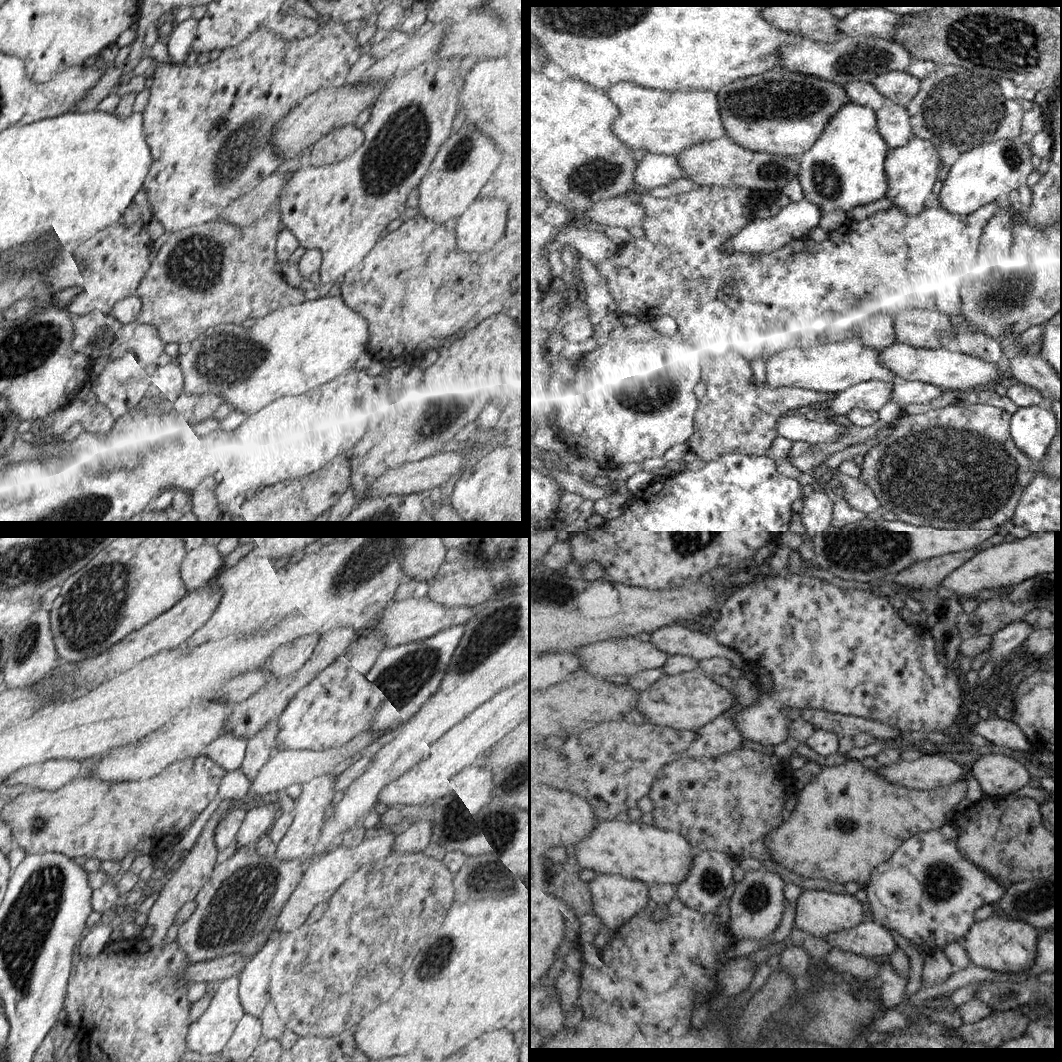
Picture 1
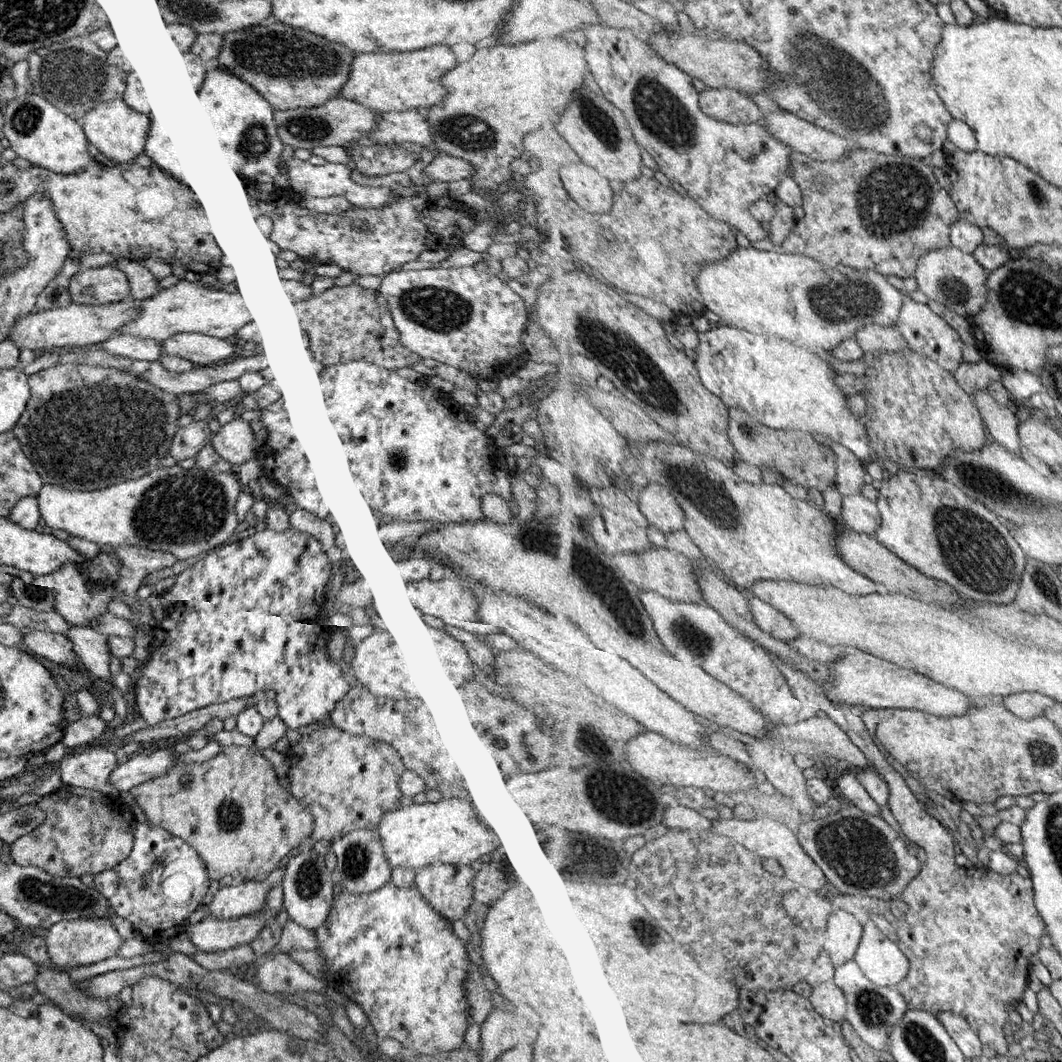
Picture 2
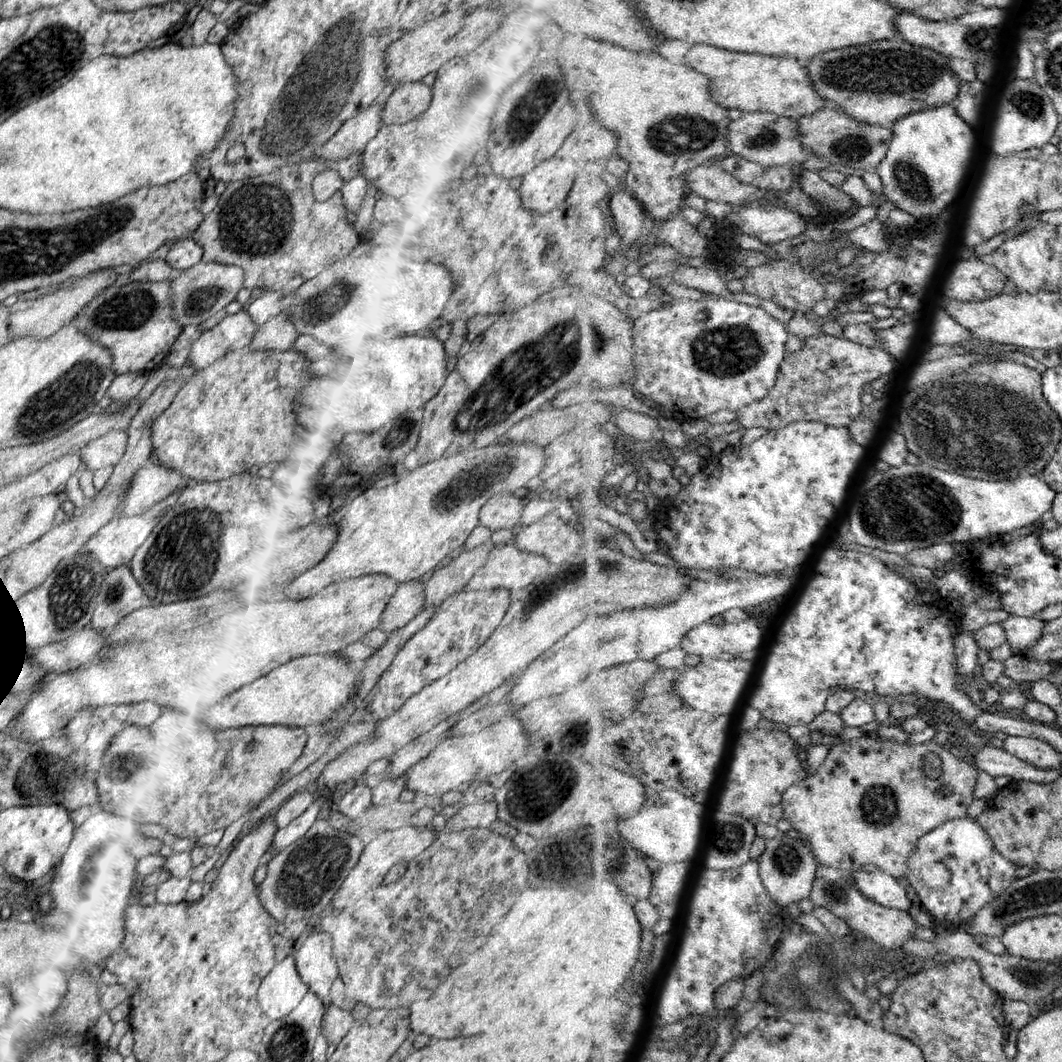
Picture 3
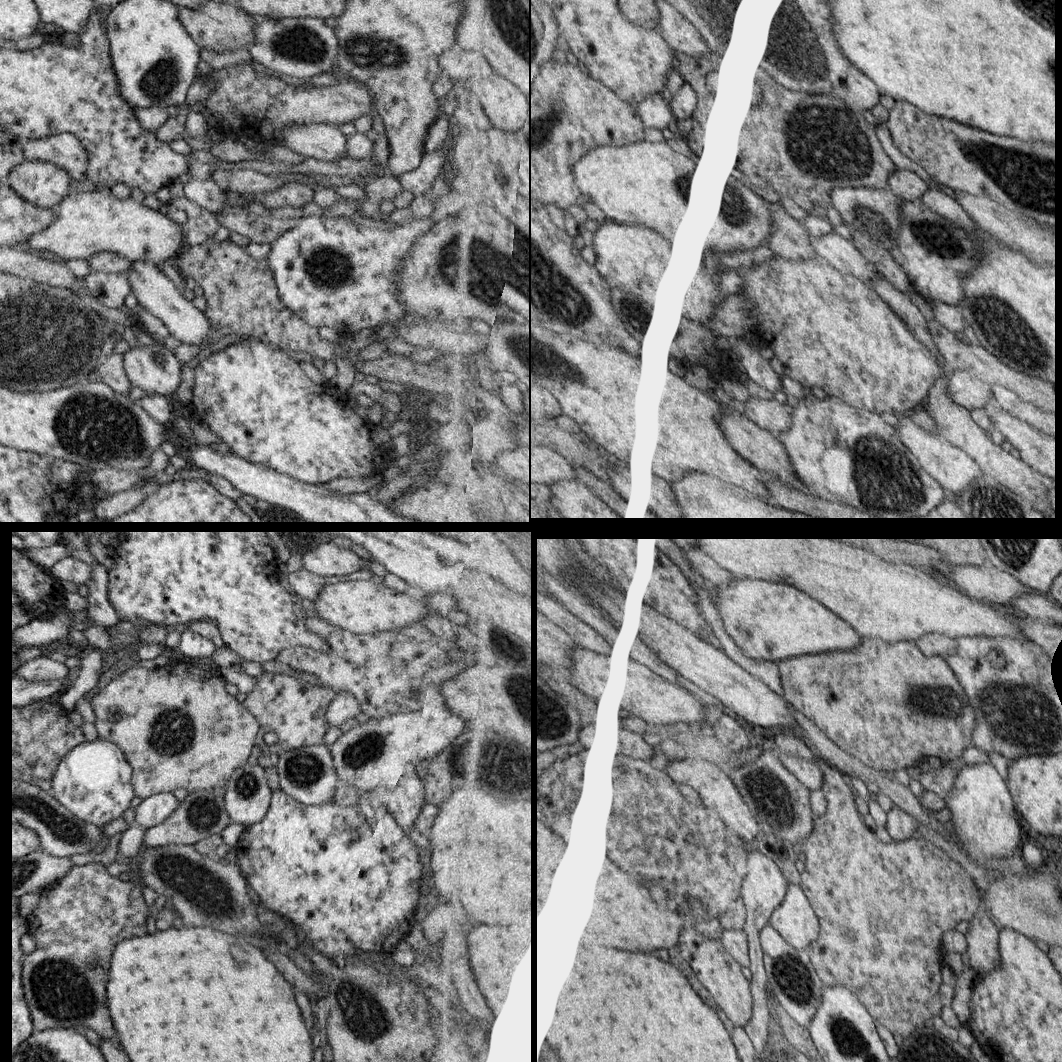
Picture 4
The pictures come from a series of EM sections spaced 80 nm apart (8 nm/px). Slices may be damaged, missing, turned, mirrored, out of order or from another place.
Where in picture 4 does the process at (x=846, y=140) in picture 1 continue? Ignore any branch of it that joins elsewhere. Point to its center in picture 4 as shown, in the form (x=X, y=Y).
(x=152, y=56)

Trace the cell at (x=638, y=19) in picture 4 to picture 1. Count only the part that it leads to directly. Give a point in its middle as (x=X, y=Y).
(x=337, y=145)

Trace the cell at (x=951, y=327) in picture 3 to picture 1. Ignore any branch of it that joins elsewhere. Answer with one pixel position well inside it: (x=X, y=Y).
(x=830, y=369)

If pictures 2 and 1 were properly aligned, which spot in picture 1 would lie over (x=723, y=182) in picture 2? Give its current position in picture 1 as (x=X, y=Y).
(x=349, y=224)

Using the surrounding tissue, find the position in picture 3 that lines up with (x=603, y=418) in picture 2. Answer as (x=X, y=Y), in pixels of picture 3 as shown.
(x=549, y=439)

